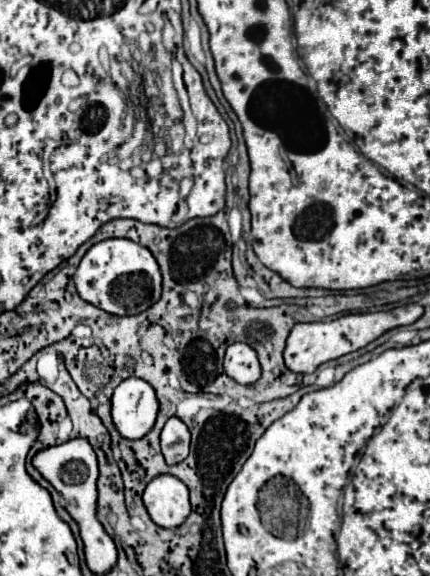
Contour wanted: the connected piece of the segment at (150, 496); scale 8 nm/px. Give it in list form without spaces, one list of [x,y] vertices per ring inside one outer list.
[[[158,475],[144,489],[144,507],[160,527],[174,529],[190,515],[188,487],[174,475]]]

